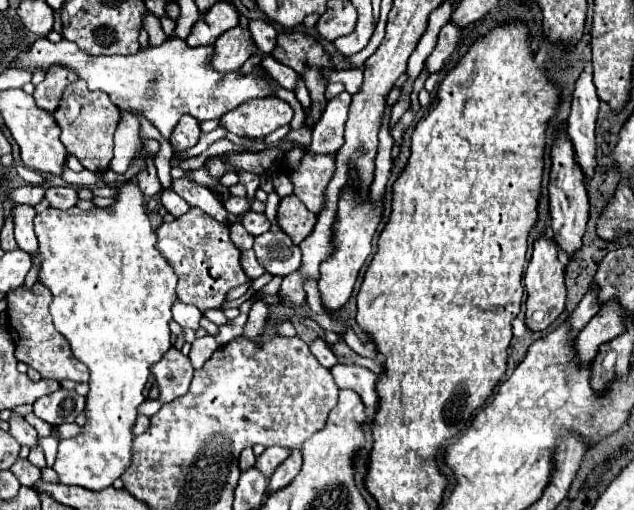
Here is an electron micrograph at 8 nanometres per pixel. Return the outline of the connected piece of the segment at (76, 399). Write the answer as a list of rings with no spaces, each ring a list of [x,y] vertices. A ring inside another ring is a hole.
[[[58,390],[38,398],[34,402],[34,414],[52,426],[60,426],[66,422],[74,422],[76,416],[84,410],[84,404],[86,404],[84,396],[72,390],[70,392]]]

